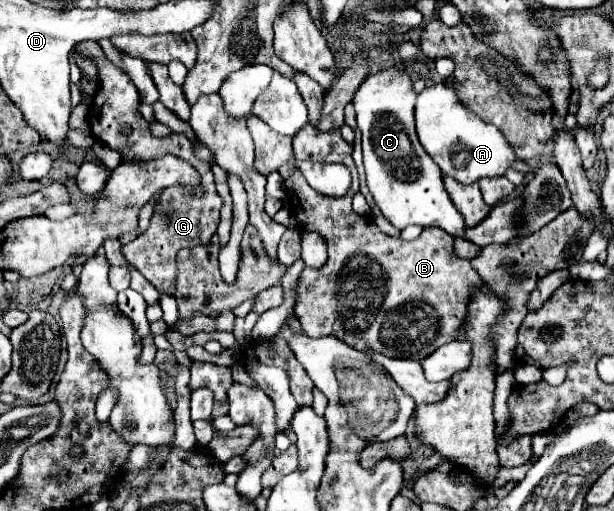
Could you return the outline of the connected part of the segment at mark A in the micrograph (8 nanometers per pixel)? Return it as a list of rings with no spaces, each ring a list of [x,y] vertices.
[[[445,83],[425,87],[415,101],[415,127],[423,149],[441,167],[445,175],[455,177],[461,183],[475,183],[481,177],[505,175],[515,153],[507,145],[501,131],[471,113]]]

